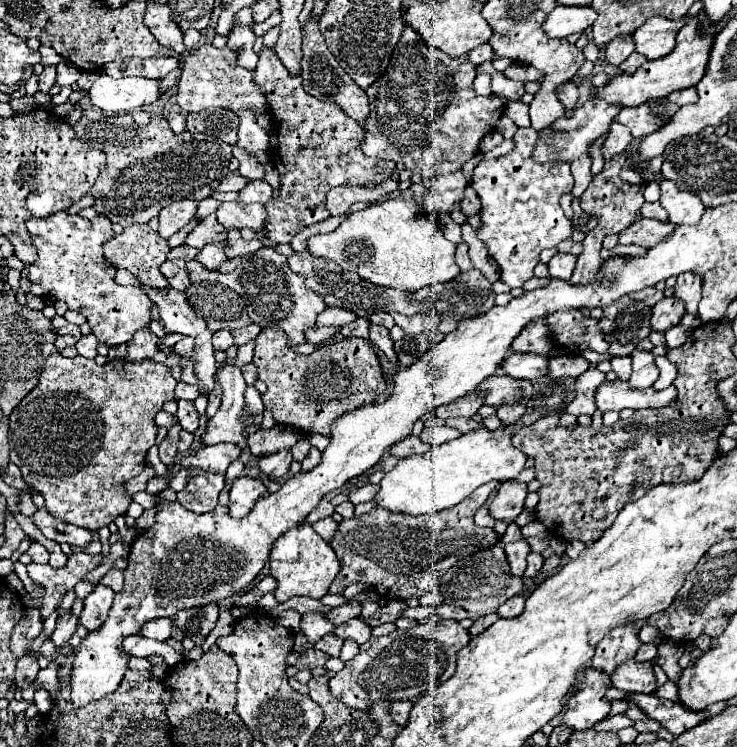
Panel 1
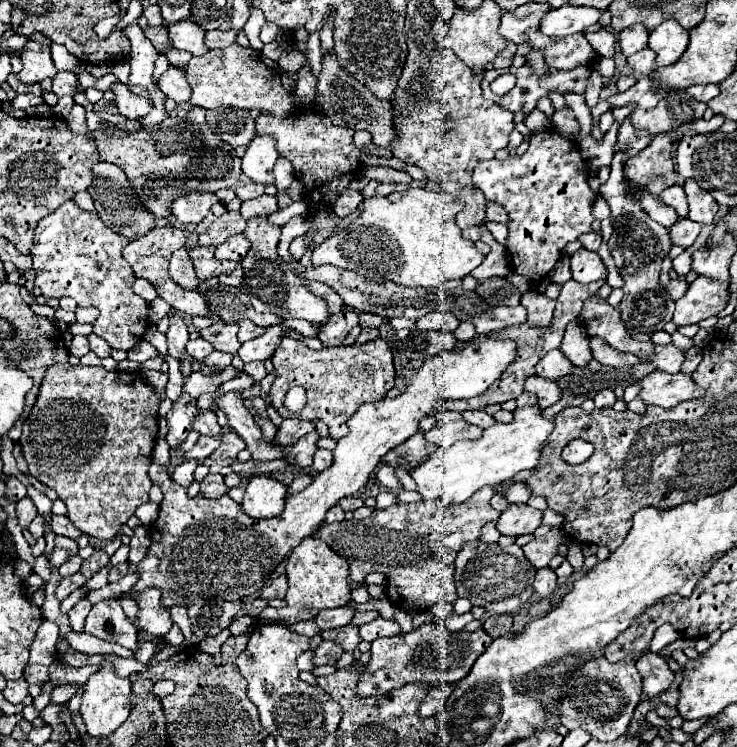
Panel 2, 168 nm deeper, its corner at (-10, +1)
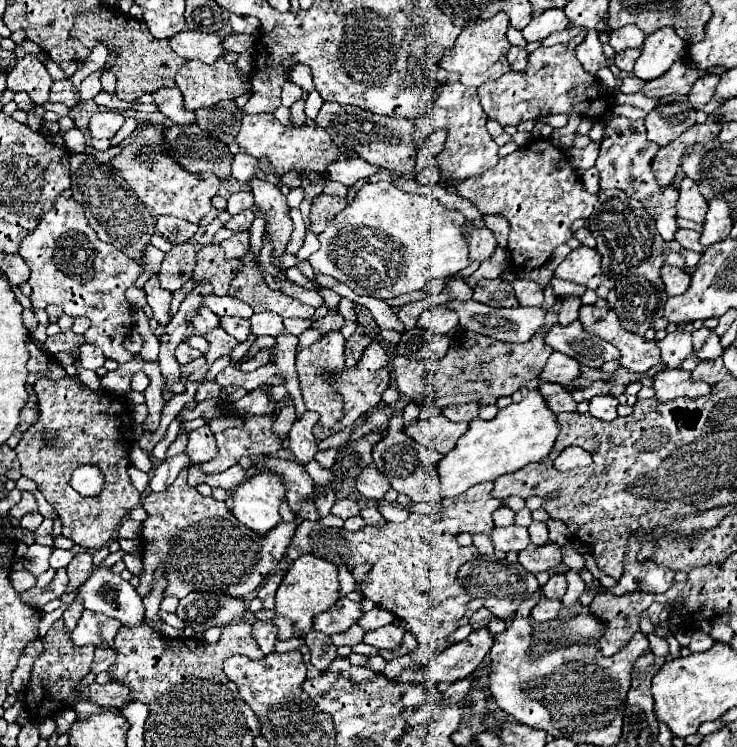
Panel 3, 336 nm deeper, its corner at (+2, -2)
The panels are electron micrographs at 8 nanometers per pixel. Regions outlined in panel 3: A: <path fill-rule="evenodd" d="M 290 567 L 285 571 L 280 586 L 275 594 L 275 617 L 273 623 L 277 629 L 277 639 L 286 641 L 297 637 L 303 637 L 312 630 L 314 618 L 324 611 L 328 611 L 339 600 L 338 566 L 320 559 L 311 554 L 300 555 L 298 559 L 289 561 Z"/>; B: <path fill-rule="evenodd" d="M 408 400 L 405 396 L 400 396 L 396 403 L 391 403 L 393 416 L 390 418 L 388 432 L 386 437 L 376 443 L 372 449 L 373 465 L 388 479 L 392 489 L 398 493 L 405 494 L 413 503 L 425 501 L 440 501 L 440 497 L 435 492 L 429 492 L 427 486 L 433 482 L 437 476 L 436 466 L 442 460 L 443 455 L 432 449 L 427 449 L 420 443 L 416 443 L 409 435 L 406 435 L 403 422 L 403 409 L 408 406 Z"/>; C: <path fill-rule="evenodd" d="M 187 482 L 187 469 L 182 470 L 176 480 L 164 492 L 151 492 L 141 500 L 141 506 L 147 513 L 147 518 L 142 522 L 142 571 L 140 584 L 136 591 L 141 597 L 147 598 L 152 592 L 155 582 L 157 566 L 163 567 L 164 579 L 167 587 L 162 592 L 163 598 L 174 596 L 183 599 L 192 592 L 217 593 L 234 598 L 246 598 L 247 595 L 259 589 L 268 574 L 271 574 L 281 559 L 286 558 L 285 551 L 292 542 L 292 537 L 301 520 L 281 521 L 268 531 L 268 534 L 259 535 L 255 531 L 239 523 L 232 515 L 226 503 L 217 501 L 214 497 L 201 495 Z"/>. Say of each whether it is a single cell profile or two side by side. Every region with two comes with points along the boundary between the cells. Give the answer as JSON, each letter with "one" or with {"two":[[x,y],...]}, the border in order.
{"A":"one","B":"one","C":"one"}

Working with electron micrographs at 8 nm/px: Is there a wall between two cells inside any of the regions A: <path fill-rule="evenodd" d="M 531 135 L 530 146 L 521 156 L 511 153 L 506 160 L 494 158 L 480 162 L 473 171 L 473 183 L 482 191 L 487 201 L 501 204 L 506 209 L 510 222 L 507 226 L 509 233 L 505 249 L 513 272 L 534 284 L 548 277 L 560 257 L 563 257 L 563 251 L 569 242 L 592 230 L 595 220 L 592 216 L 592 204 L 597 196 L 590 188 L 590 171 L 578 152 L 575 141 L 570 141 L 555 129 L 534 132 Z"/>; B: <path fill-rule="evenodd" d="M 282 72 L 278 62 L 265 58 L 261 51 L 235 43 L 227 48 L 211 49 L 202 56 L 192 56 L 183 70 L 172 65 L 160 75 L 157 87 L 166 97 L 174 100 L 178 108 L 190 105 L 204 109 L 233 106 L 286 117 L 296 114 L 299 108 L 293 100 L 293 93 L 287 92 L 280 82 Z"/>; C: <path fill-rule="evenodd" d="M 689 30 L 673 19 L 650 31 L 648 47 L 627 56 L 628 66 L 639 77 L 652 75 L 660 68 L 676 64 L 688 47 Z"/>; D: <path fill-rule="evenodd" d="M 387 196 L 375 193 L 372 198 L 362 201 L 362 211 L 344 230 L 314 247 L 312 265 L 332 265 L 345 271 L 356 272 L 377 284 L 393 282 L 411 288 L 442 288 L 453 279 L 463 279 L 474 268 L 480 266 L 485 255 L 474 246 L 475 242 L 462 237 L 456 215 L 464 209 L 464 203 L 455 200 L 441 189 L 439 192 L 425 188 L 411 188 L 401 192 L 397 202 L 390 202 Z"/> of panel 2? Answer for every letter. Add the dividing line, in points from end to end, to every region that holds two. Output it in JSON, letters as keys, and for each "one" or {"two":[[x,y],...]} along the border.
{"A":"one","B":{"two":[[183,69],[183,74],[191,89],[190,104]]},"C":{"two":[[648,47],[655,54],[650,71],[652,73]]},"D":"one"}

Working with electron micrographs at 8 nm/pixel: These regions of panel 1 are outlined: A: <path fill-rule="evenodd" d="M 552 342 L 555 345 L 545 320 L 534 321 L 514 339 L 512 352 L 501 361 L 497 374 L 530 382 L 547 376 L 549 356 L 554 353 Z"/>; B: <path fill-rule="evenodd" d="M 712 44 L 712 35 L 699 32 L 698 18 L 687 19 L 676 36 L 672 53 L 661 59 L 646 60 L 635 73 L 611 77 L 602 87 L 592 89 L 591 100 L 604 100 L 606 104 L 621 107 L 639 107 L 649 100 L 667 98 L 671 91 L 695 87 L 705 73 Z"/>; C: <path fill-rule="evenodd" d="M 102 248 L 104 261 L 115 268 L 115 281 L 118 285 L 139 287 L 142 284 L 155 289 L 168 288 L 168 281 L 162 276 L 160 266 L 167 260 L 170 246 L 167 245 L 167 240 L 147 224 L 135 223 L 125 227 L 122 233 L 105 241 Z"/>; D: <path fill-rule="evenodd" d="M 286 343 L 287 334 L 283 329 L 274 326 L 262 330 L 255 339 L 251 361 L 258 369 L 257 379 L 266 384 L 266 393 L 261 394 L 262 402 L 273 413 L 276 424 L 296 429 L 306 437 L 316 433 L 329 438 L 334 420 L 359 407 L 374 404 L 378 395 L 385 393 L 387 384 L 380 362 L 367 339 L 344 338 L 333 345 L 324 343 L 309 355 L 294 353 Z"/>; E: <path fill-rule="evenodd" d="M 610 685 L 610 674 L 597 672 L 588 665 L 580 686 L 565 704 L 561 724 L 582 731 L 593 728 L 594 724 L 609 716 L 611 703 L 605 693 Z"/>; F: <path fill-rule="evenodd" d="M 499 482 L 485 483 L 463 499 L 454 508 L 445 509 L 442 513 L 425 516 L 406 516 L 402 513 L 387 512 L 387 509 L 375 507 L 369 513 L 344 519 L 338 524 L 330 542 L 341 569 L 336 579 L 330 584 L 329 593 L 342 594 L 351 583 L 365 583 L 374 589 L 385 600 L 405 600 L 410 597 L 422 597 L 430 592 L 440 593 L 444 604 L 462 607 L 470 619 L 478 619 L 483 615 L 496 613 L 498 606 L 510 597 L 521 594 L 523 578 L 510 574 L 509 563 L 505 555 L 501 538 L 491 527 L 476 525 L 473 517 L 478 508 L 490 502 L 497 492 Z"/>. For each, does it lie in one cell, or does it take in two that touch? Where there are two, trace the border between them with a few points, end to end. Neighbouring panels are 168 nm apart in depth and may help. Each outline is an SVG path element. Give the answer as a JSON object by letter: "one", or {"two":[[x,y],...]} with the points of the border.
{"A":{"two":[[512,351],[531,352],[548,357]]},"B":"one","C":{"two":[[115,270],[121,268],[131,272],[140,283]]},"D":"one","E":"one","F":{"two":[[501,543],[459,560],[439,579],[438,591]]}}

